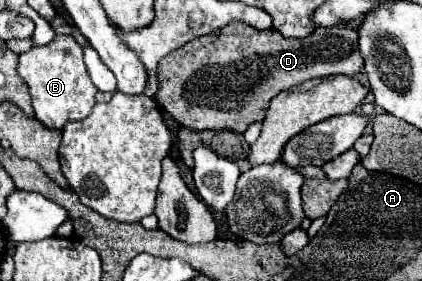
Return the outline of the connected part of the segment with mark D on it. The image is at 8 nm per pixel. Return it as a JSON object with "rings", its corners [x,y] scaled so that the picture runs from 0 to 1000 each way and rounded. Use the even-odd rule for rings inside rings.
{"rings":[[[573,71],[536,85],[526,107],[493,128],[460,135],[450,157],[403,185],[374,228],[374,335],[365,342],[374,370],[408,406],[417,434],[450,463],[550,463],[578,470],[597,434],[616,434],[630,413],[640,356],[735,278],[820,263],[848,270],[858,256],[863,206],[848,171],[848,114],[815,93],[749,100],[730,135],[673,135],[654,107],[607,107]]]}

